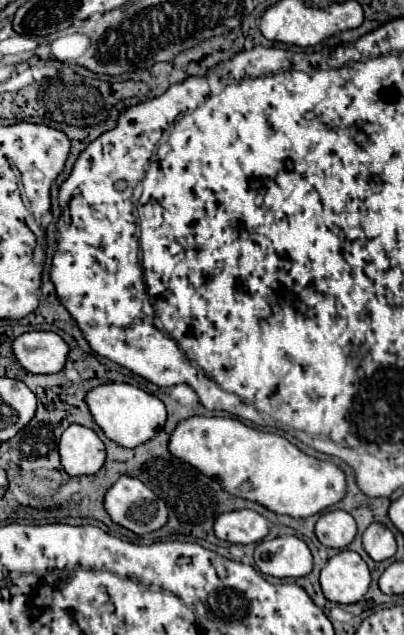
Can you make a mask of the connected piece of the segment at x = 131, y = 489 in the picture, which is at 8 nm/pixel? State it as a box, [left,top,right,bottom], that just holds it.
[104,477,168,535]

